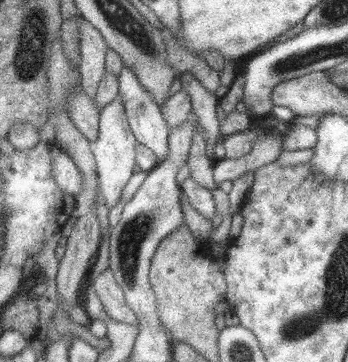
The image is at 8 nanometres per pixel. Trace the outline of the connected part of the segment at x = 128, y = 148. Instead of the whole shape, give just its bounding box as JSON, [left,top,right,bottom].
[91,93,137,209]

